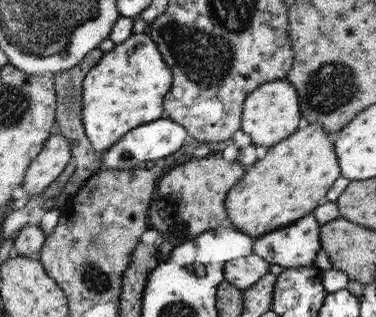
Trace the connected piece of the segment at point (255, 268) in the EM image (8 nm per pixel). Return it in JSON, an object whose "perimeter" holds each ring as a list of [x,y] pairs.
{"perimeter":[[[252,254],[229,261],[225,266],[225,281],[243,291],[254,286],[269,273],[270,264],[262,256]]]}

